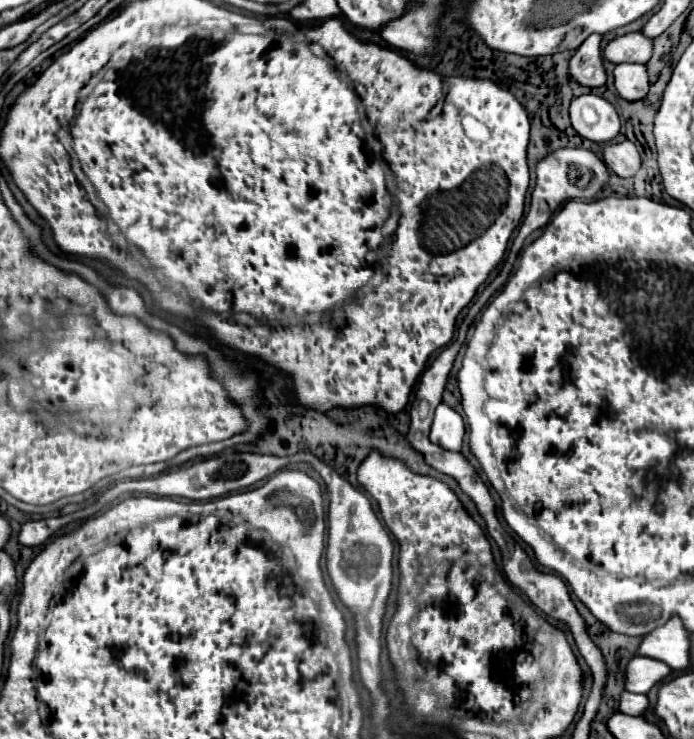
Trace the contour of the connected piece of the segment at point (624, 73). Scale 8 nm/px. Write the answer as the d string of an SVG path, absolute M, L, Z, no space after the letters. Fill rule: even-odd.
M617 64L615 66L615 88L625 100L643 100L649 92L647 68L643 64Z

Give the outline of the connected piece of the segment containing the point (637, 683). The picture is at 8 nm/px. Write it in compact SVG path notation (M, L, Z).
M635 656L625 670L625 690L647 694L657 682L667 678L669 672L671 668L667 664L661 664L659 660Z

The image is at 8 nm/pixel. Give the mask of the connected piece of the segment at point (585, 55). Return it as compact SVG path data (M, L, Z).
M591 34L585 44L573 54L569 60L569 74L579 82L581 86L597 88L603 86L607 76L603 68L603 58L601 58L601 36Z

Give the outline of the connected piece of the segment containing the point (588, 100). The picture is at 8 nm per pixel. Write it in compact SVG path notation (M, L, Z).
M595 94L573 98L569 114L577 134L593 142L609 142L621 130L621 120L615 106Z

